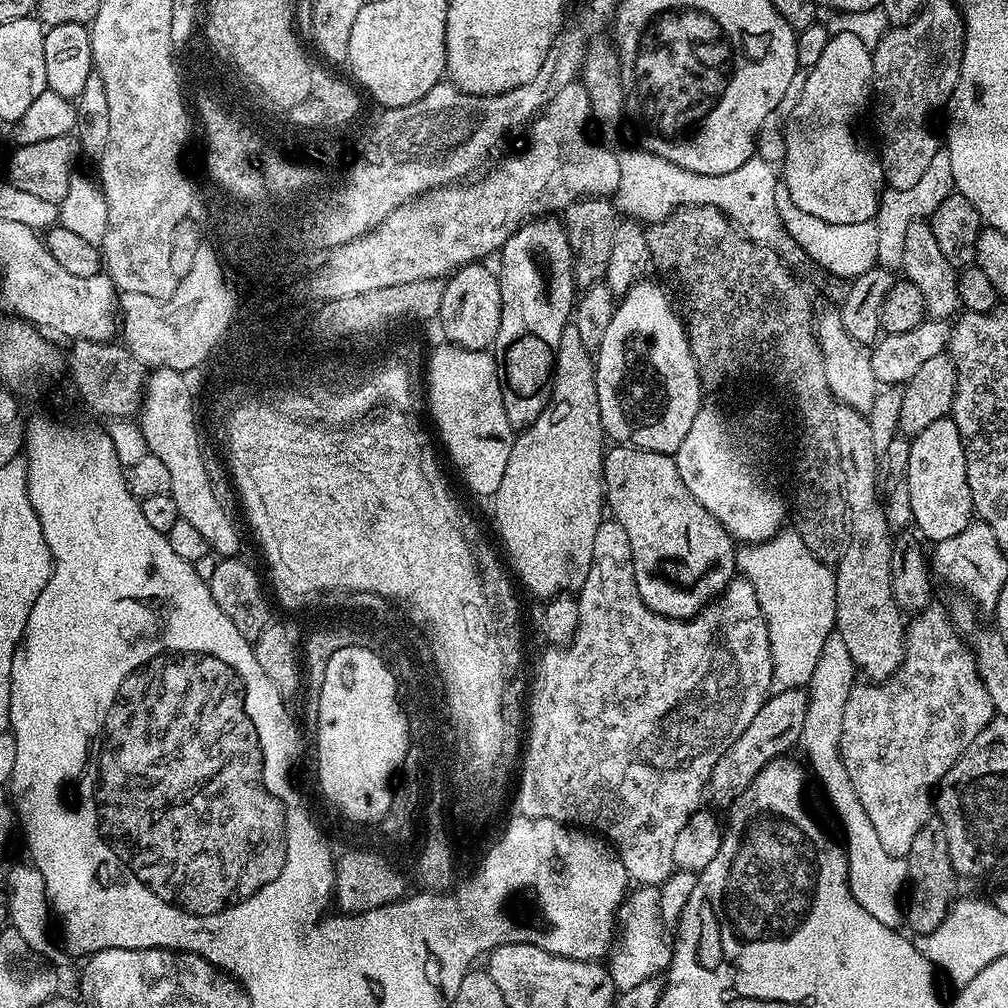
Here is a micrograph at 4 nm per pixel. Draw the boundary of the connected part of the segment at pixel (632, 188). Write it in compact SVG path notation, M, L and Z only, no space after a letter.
M650 151L623 152L618 155L618 186L614 193L614 204L625 217L639 218L644 222L664 220L681 206L708 204L724 213L737 229L748 239L766 244L780 255L789 266L805 263L802 246L790 238L774 203L774 190L778 183L778 172L773 165L759 158L742 162L738 170L730 174L694 174L674 162L666 162Z

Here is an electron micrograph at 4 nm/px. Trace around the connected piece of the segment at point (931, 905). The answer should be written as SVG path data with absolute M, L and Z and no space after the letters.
M938 818L929 819L918 834L914 834L914 843L910 845L907 857L908 861L908 883L906 885L906 924L912 927L913 933L925 933L934 930L945 918L948 908L957 899L956 883L958 877L954 866L950 862L950 846L946 842L946 830Z

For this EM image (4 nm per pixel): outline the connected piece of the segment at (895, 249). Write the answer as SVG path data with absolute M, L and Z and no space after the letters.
M941 150L934 154L934 159L926 166L922 173L922 178L915 186L910 186L907 190L897 190L896 188L885 187L880 196L880 205L876 211L876 229L878 230L878 258L877 265L882 268L899 269L902 265L902 233L910 222L931 217L932 211L946 198L954 192L956 183L954 182L954 169L950 167L950 154L947 150Z

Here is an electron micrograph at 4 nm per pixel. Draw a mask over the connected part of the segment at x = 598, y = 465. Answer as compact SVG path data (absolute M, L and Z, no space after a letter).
M570 322L566 330L562 330L562 342L556 348L552 396L546 410L542 410L542 414L538 414L538 418L534 418L534 422L513 439L506 474L502 474L502 482L491 501L496 511L496 528L504 543L503 555L515 579L520 584L524 583L536 596L555 598L561 594L579 593L586 582L586 574L590 574L594 534L598 534L598 526L606 516L605 451L606 433L598 410L594 356L582 342L578 326Z

